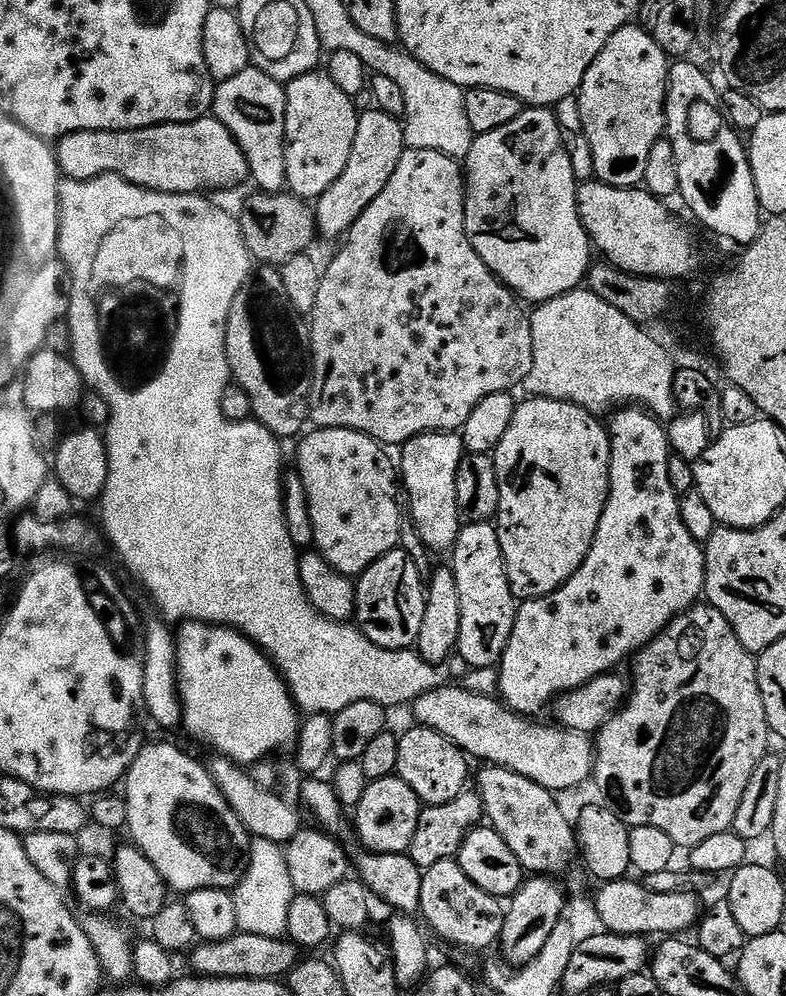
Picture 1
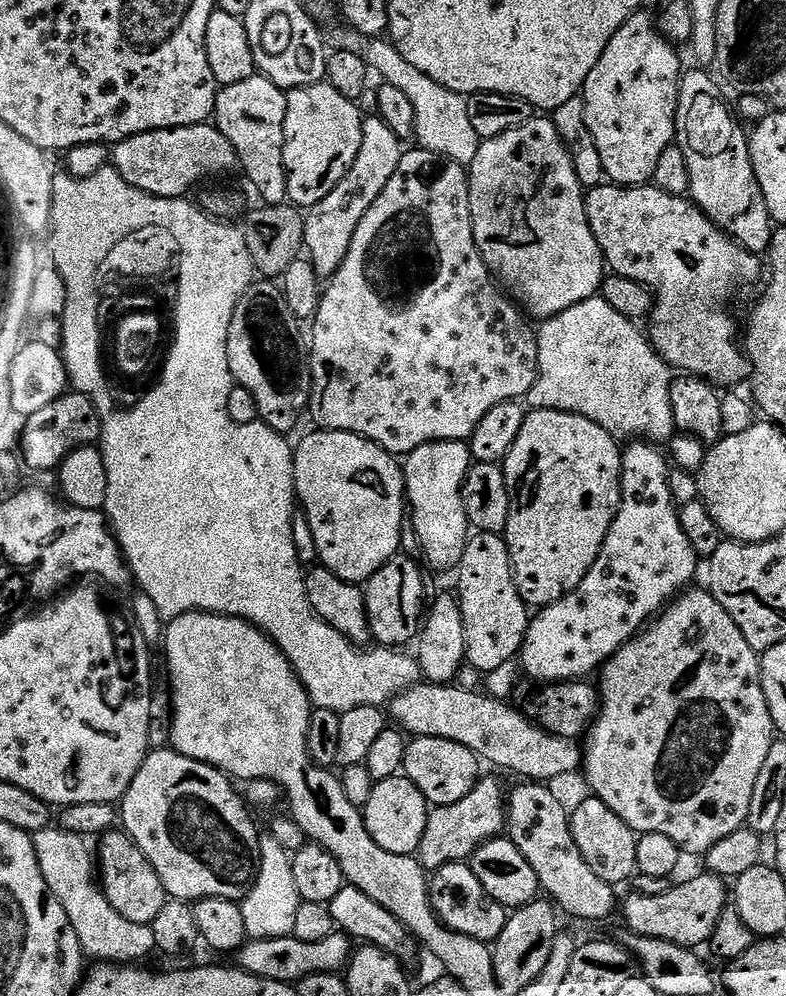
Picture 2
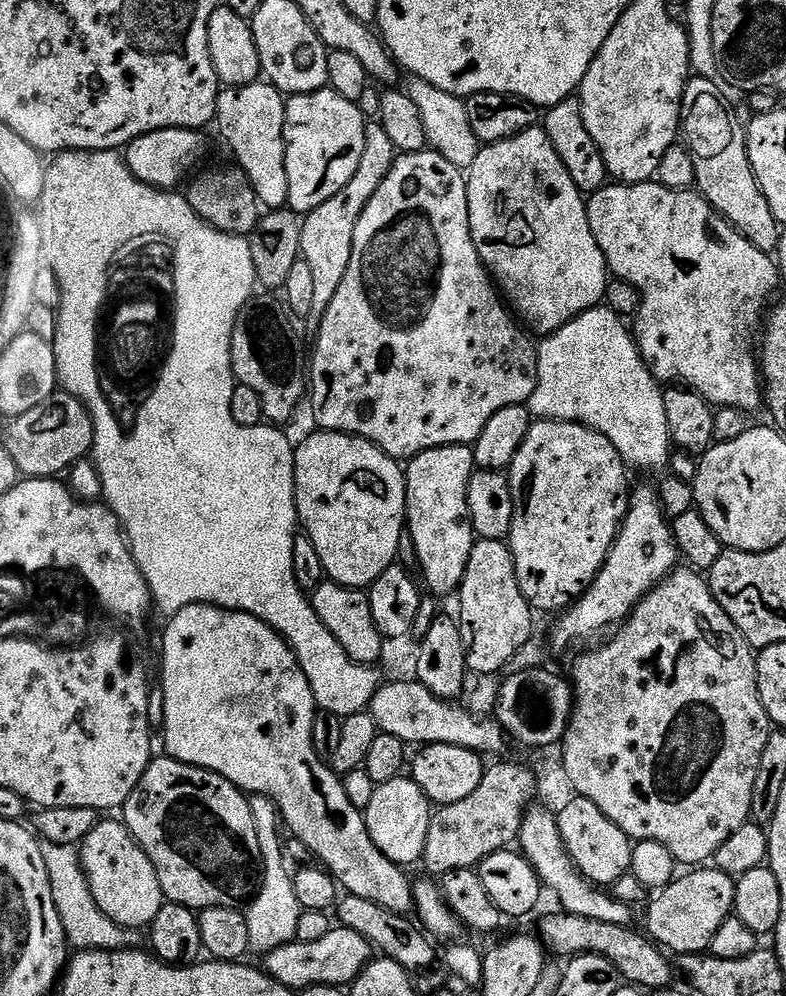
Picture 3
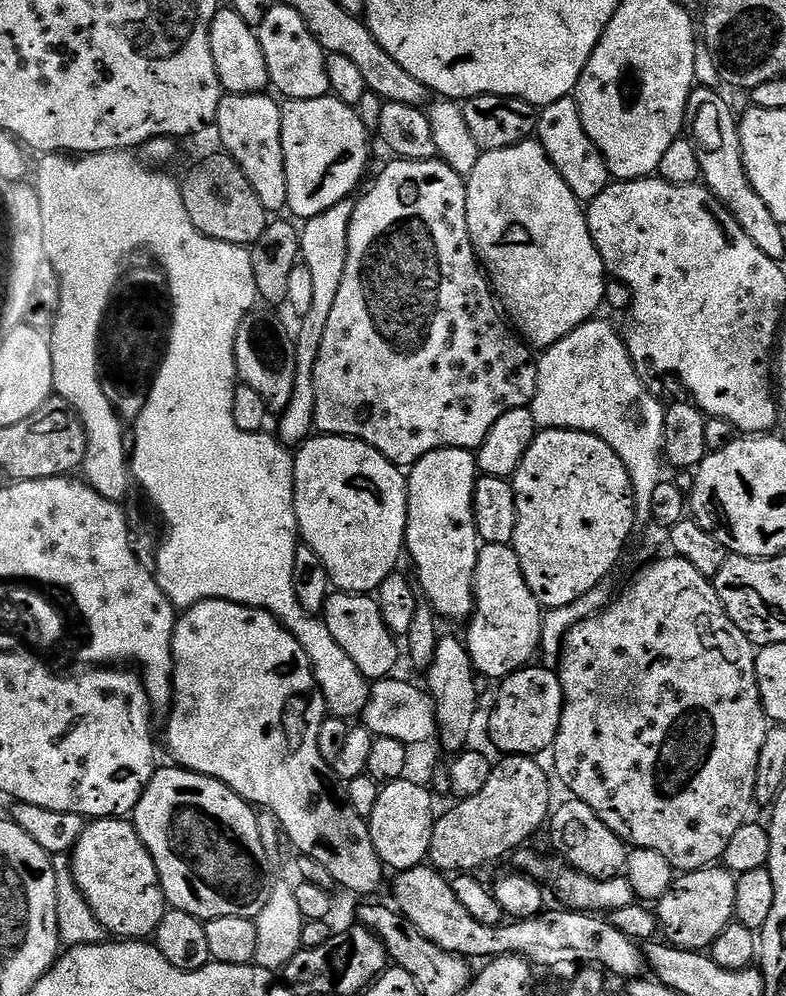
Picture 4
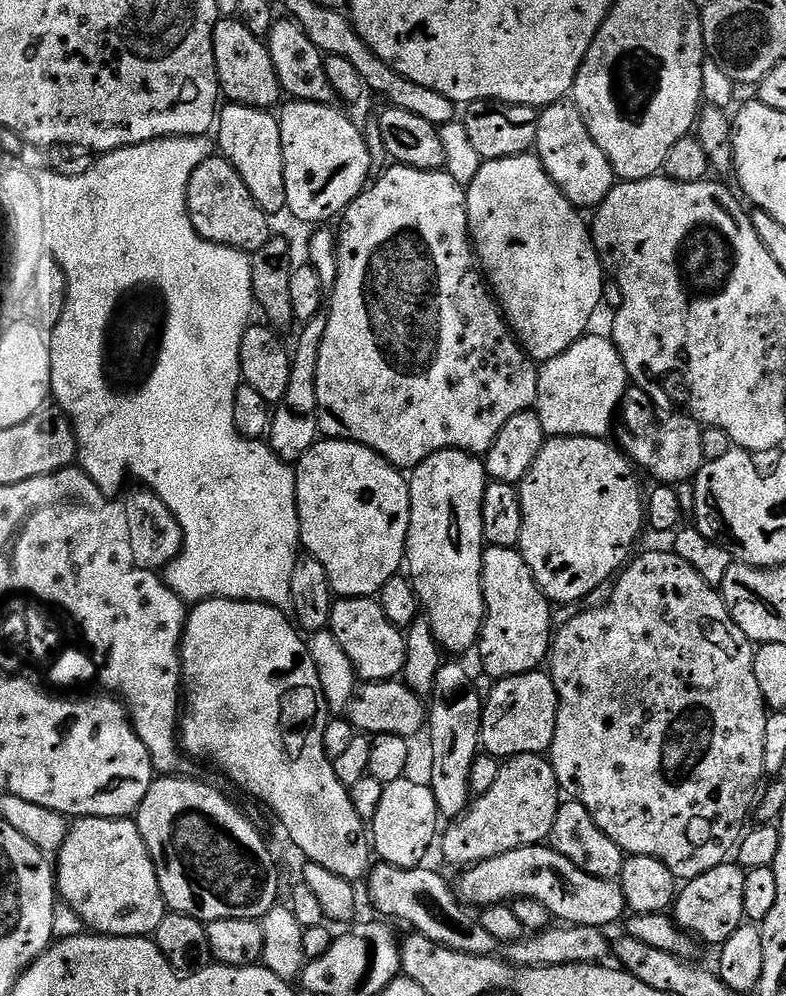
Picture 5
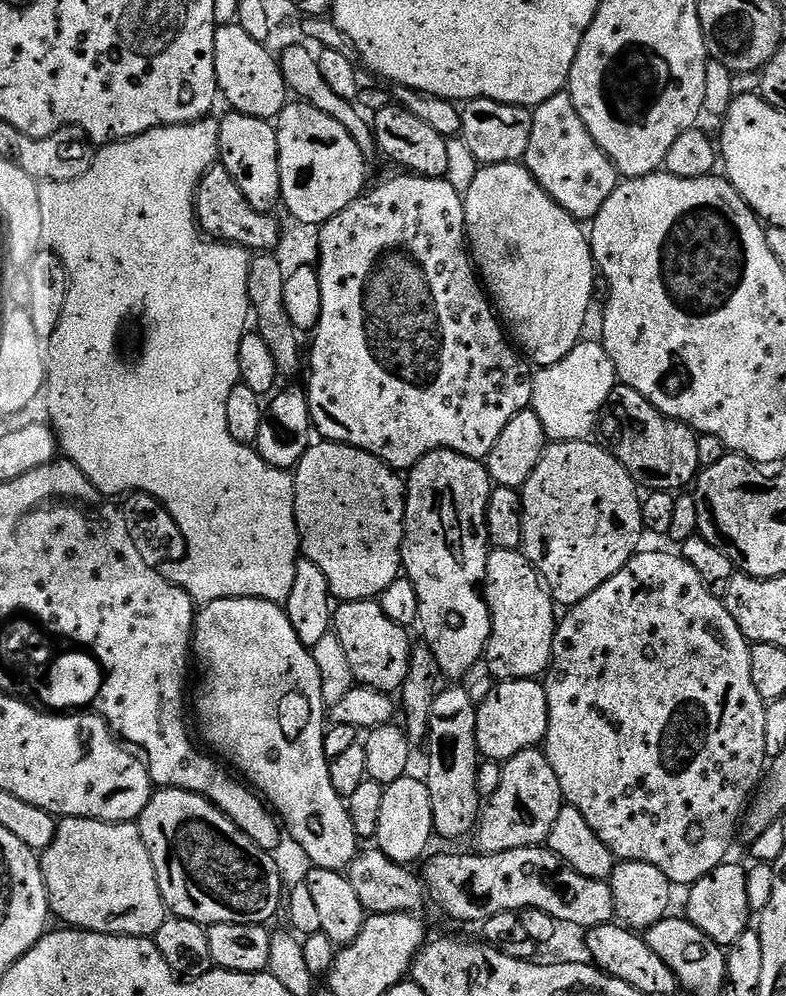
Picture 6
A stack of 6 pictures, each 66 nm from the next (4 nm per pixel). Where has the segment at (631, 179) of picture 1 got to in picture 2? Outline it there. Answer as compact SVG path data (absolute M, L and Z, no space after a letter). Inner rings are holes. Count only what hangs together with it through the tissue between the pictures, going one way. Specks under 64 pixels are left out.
M637 14L610 38L598 66L590 70L582 89L586 106L586 126L598 146L604 175L613 184L621 186L644 186L652 180L662 150L673 147L676 139L676 107L680 97L680 56L673 42L663 35L653 17Z

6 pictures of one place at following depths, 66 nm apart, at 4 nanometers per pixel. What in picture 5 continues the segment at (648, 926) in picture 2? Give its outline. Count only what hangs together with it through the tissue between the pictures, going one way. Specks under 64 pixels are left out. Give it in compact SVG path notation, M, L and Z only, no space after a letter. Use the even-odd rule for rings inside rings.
M725 862L714 866L714 870L706 870L706 874L687 881L679 889L674 901L674 920L676 924L685 932L695 937L697 941L703 942L705 940L706 943L713 944L713 946L724 944L726 938L730 938L730 934L734 934L734 930L738 930L738 926L745 923L746 920L744 907L742 906L743 892L746 891L746 878L744 874L745 869L741 868L739 864Z

